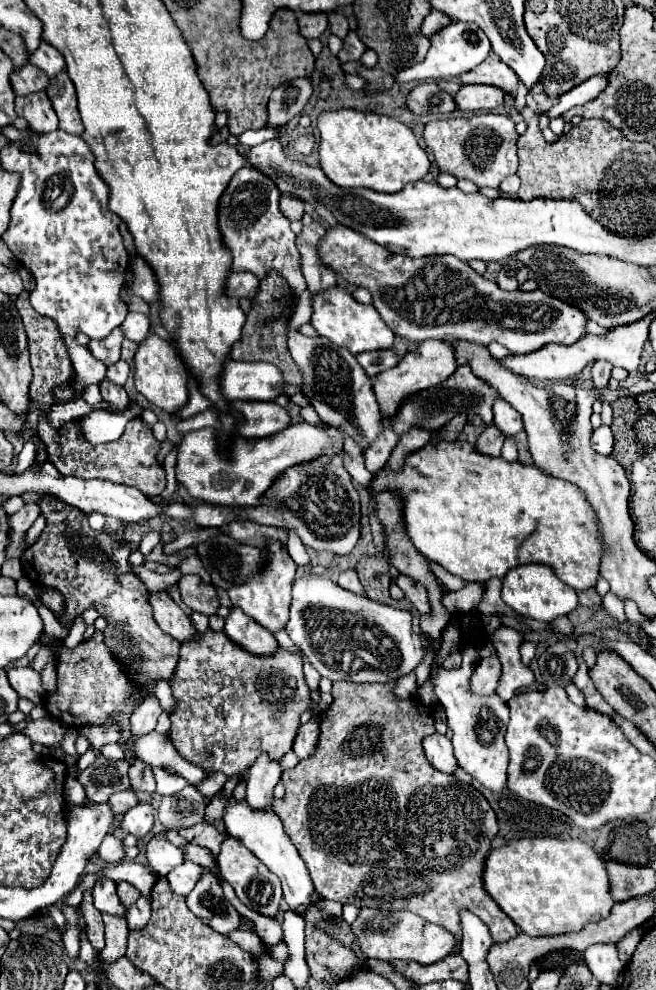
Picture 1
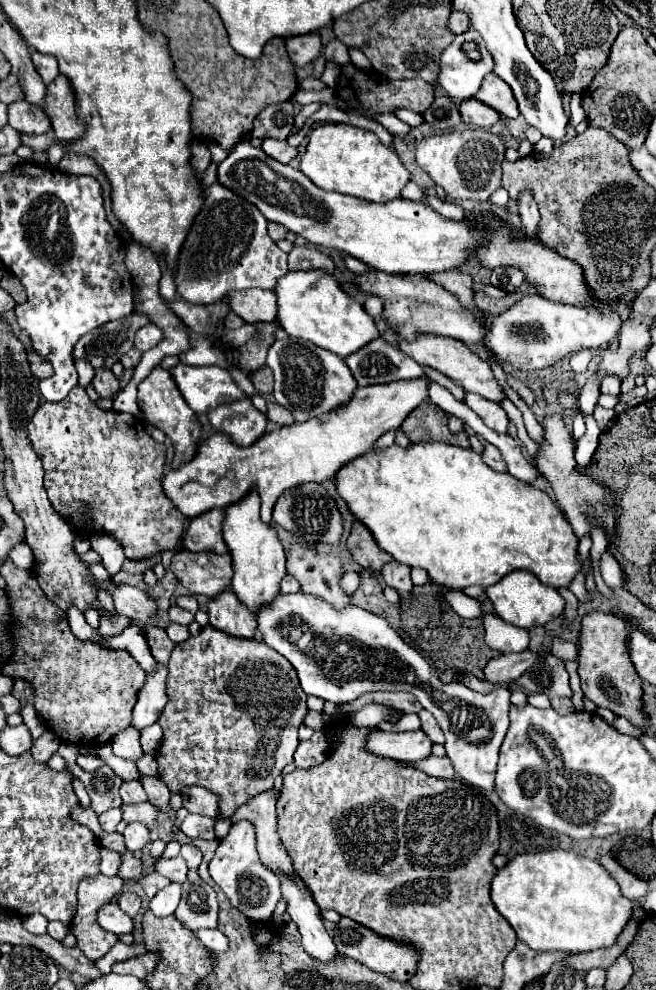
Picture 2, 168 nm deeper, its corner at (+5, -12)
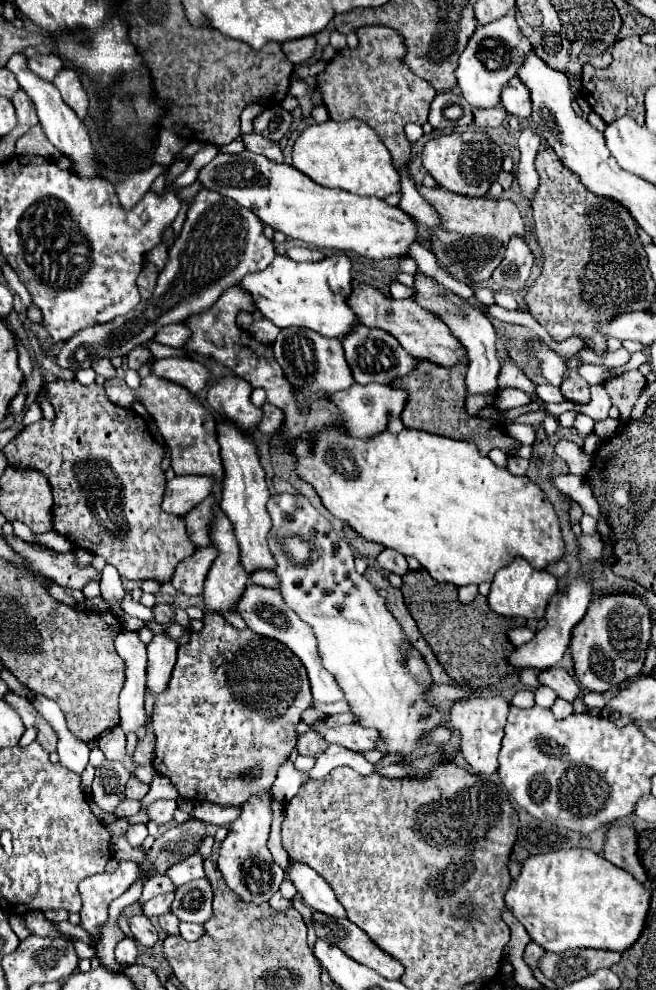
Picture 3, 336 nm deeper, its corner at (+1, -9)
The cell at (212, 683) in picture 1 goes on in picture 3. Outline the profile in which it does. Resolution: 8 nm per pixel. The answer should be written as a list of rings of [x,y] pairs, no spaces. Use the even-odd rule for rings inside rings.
[[[206,612],[204,618],[204,628],[200,632],[192,632],[190,640],[186,644],[182,644],[178,648],[178,662],[172,670],[168,688],[164,690],[164,694],[158,696],[156,706],[154,706],[154,730],[156,730],[156,758],[152,762],[154,770],[162,776],[168,776],[170,782],[176,786],[178,794],[190,802],[216,802],[220,806],[242,806],[252,794],[268,790],[274,780],[276,780],[276,772],[280,768],[280,764],[290,756],[290,752],[296,746],[296,726],[300,722],[300,714],[312,706],[312,692],[310,692],[310,682],[308,682],[308,674],[304,664],[300,662],[300,658],[286,648],[284,644],[280,644],[278,640],[272,638],[264,638],[258,636],[252,630],[236,630],[234,626],[230,626],[220,614],[216,612]]]

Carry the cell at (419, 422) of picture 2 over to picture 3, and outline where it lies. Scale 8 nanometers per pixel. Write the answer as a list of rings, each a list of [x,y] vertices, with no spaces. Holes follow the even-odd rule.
[[[418,360],[416,368],[408,376],[402,376],[400,380],[392,382],[392,388],[400,388],[400,390],[408,392],[406,406],[400,416],[404,426],[424,430],[430,434],[440,434],[440,436],[446,436],[452,440],[472,442],[478,446],[478,450],[482,454],[488,454],[494,448],[500,448],[510,456],[516,454],[520,444],[516,444],[516,440],[512,440],[506,432],[502,432],[502,428],[496,428],[490,420],[470,416],[466,412],[464,376],[466,376],[464,364],[456,364],[452,368],[440,368],[438,364],[428,364],[428,360]]]

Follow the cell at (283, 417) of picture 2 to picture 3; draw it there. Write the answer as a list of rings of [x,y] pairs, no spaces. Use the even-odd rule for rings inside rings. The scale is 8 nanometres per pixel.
[[[264,404],[262,412],[264,412],[264,416],[262,416],[260,424],[258,424],[258,430],[264,432],[264,434],[278,434],[278,430],[280,430],[280,426],[284,422],[282,410],[278,410],[272,404]]]

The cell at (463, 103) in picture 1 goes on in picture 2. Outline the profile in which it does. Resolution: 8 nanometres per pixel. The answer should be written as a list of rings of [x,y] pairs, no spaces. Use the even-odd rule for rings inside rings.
[[[468,99],[464,103],[460,103],[460,115],[462,115],[462,121],[468,123],[468,125],[476,125],[476,127],[482,127],[482,129],[488,129],[492,127],[500,115],[498,111],[494,111],[492,107],[476,101],[476,99]]]

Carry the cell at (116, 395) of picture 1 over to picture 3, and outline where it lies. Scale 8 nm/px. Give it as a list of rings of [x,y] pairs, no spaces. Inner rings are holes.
[[[96,358],[96,360],[92,362],[92,368],[94,368],[96,374],[102,374],[104,378],[114,378],[114,374],[116,374],[116,370],[114,370],[114,366],[110,364],[108,358]]]

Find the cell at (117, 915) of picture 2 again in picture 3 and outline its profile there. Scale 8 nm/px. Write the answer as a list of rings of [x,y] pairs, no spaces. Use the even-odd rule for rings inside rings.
[[[146,916],[130,918],[130,930],[134,934],[134,940],[138,940],[148,948],[152,948],[158,942],[158,930],[152,926],[152,922]]]

